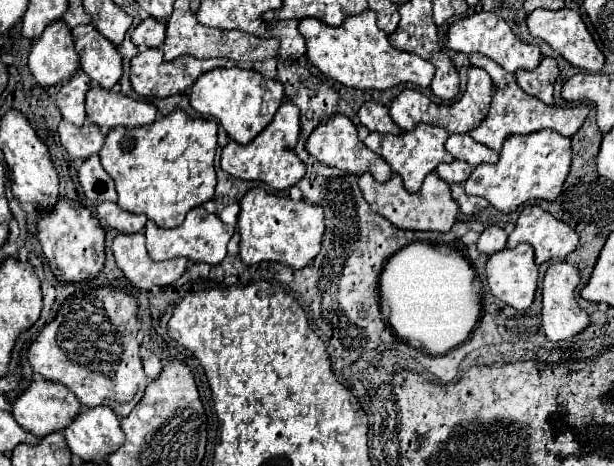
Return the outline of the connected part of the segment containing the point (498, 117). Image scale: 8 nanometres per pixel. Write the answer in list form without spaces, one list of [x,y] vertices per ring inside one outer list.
[[[479,52],[469,54],[469,62],[471,62],[471,66],[487,70],[489,76],[493,76],[493,84],[497,86],[487,118],[479,126],[469,130],[469,136],[475,142],[481,142],[481,144],[489,146],[491,150],[499,152],[503,140],[509,134],[531,134],[531,132],[537,132],[537,130],[543,130],[543,128],[551,128],[551,130],[555,130],[555,132],[559,132],[563,136],[573,136],[579,130],[579,126],[583,124],[583,120],[587,118],[587,114],[589,114],[589,104],[577,104],[577,106],[571,106],[571,108],[559,108],[559,106],[543,104],[541,100],[537,100],[537,98],[529,96],[527,92],[523,92],[513,74],[507,74],[497,62],[493,62],[491,58],[487,58],[487,56],[479,54]]]

